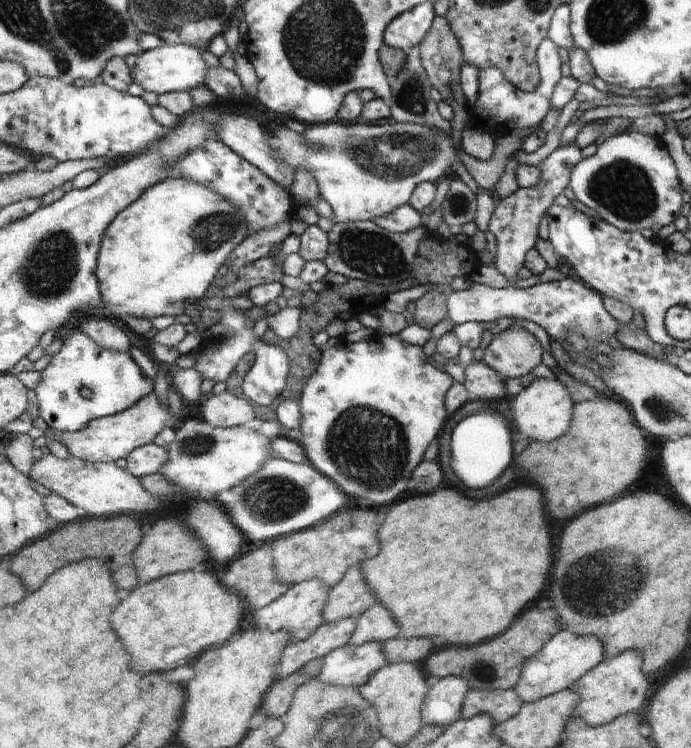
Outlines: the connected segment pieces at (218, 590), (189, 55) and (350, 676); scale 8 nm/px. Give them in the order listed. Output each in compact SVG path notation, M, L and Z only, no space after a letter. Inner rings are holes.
M200 569L198 571L182 571L177 572L156 581L150 581L149 583L138 584L138 588L130 594L130 598L126 598L126 602L122 602L122 606L118 606L118 614L114 614L114 626L118 626L118 634L122 634L122 640L126 642L126 646L130 646L130 650L134 650L134 666L138 666L138 670L142 672L168 672L168 670L174 670L182 664L188 664L192 662L200 652L204 652L206 648L219 647L220 644L224 645L224 642L234 634L238 632L240 628L240 622L244 618L244 604L242 604L242 598L234 591L226 588L222 584L221 578L214 578L214 574L210 572L204 572Z
M166 45L140 52L132 71L133 82L144 88L146 92L156 92L161 95L167 92L182 92L202 85L208 66L202 61L202 51L194 47L181 45Z
M378 641L356 646L346 644L322 658L316 679L331 685L358 688L385 665L385 652Z

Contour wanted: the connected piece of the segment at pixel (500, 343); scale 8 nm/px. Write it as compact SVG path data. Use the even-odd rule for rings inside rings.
M510 326L495 334L482 358L505 380L530 373L541 362L542 352L542 345L532 333L524 327Z

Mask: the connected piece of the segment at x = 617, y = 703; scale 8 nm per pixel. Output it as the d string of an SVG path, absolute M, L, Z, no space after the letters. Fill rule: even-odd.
M630 650L630 652L620 653L617 657L606 659L589 670L584 677L570 687L581 696L579 709L576 716L583 718L589 725L603 725L616 720L618 717L628 713L636 713L638 708L646 700L646 690L648 690L648 678L644 676L644 662L640 650Z

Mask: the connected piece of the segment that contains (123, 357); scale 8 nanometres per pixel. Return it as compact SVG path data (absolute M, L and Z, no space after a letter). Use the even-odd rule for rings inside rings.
M76 331L53 356L35 390L39 414L50 428L74 432L85 429L94 419L124 413L141 398L148 397L153 388L154 381L134 362L128 351L103 347L84 331Z

